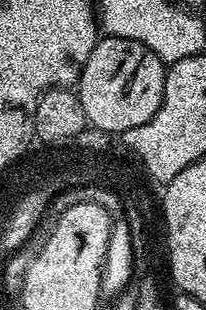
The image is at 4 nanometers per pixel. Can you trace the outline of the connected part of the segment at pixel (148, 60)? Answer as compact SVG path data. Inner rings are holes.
M100 37L95 43L93 52L89 52L89 60L85 60L83 70L79 73L77 93L79 103L84 112L94 119L96 131L114 132L124 127L137 128L145 124L157 112L165 92L165 76L167 66L145 44L128 38Z

